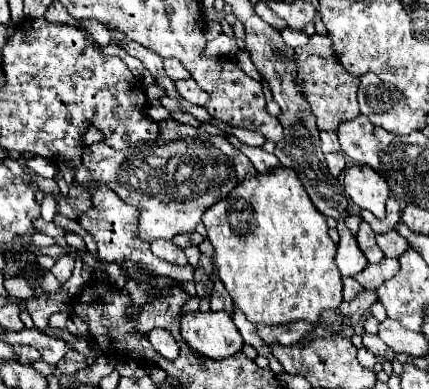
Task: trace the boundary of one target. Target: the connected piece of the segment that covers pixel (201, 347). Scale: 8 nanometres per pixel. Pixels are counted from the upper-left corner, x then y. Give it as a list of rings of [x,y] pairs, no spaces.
[[[224,310],[188,312],[180,318],[180,324],[182,340],[198,356],[222,360],[242,350],[242,336]]]

